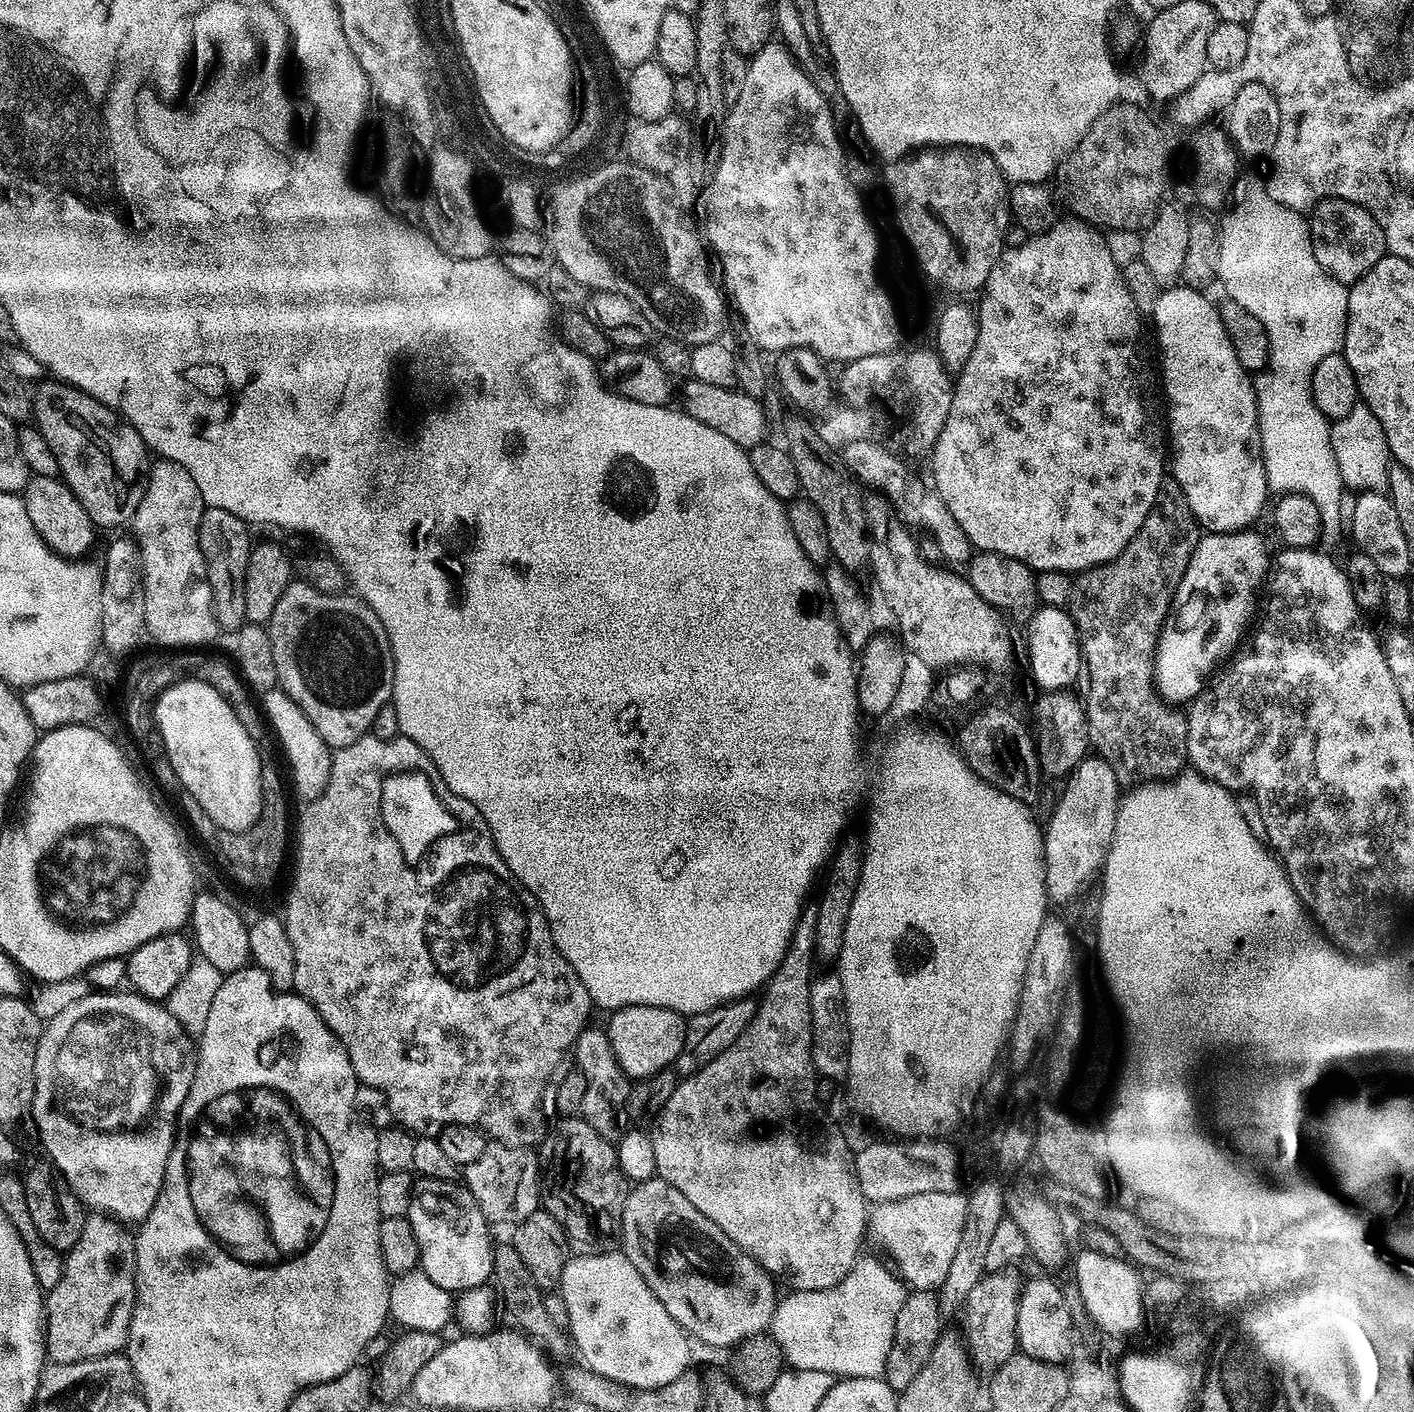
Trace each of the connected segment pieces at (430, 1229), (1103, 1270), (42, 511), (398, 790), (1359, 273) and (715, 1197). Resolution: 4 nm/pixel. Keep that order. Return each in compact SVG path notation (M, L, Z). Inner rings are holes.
M417 1179L412 1185L410 1210L406 1219L414 1230L414 1238L418 1238L419 1271L424 1272L426 1278L434 1282L434 1286L453 1294L461 1294L485 1287L493 1279L492 1263L495 1260L494 1241L492 1242L493 1229L482 1214L482 1210L478 1210L478 1202L474 1202L474 1194L470 1194L470 1190L464 1187L463 1183Z
M1080 1250L1080 1253L1075 1253L1074 1256L1074 1264L1076 1260L1076 1288L1080 1291L1080 1300L1084 1303L1083 1311L1088 1314L1088 1316L1092 1319L1093 1323L1097 1324L1101 1330L1108 1334L1109 1337L1115 1338L1115 1336L1124 1336L1127 1332L1136 1332L1140 1328L1140 1323L1146 1320L1144 1315L1144 1307L1142 1306L1142 1300L1140 1298L1140 1293L1142 1291L1142 1276L1139 1271L1127 1259L1121 1258L1120 1256L1106 1256L1104 1254L1098 1254L1097 1252L1090 1252L1087 1250Z
M33 475L29 477L22 495L35 532L43 538L44 544L56 555L67 560L74 560L89 550L96 534L95 524L65 482L58 478Z
M400 776L400 778L388 780L388 784L384 788L384 814L386 814L390 828L394 830L394 832L390 832L390 838L396 840L396 846L398 846L398 842L402 842L402 846L420 844L426 848L426 844L430 844L438 834L442 834L446 830L488 830L478 809L470 802L466 802L466 798L454 794L454 790L450 790L444 780L434 782L434 796L432 796L430 786L428 786L428 776Z
M1330 197L1312 208L1308 220L1314 258L1338 282L1351 286L1361 280L1386 254L1386 238L1382 226L1362 206L1349 200Z
M805 906L800 911L800 921L797 922L796 928L792 931L792 941L788 944L786 954L782 958L782 962L776 967L776 972L772 975L772 979L766 984L762 994L764 998L760 998L758 1007L756 1009L756 1016L748 1023L748 1028L738 1039L734 1042L734 1046L730 1046L726 1050L722 1050L722 1054L718 1054L718 1058L714 1058L714 1062L710 1062L706 1066L702 1066L702 1070L698 1070L692 1076L683 1077L677 1083L674 1094L670 1094L670 1102L666 1102L666 1106L662 1106L662 1110L654 1117L654 1125L656 1129L651 1129L650 1135L654 1142L654 1162L656 1163L656 1176L661 1180L670 1182L670 1186L674 1186L674 1190L678 1190L689 1200L697 1210L702 1210L702 1214L706 1214L706 1218L710 1218L710 1222L714 1222L714 1226L718 1226L718 1230L722 1230L722 1234L726 1234L726 1238L733 1240L746 1256L757 1260L761 1266L764 1267L773 1277L785 1280L786 1283L798 1292L809 1292L810 1290L826 1290L833 1288L838 1282L842 1282L842 1278L846 1278L846 1274L852 1269L861 1255L860 1243L864 1240L864 1227L867 1229L870 1224L870 1208L866 1203L864 1195L862 1194L862 1186L858 1186L858 1178L856 1177L856 1162L854 1153L850 1147L846 1136L840 1133L840 1128L831 1120L830 1117L824 1113L824 1108L820 1105L820 1100L816 1097L816 1080L818 1081L818 1073L816 1067L812 1064L812 1015L810 1014L810 986L814 979L812 973L812 960L814 961L814 953L816 950L816 927L818 926L818 910L815 906Z

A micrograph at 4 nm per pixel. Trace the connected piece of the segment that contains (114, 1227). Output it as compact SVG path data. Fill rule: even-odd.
M92 1214L82 1226L82 1238L64 1256L62 1279L46 1293L44 1346L54 1364L73 1364L99 1356L115 1356L128 1346L128 1335L136 1305L136 1241L133 1233L106 1214Z

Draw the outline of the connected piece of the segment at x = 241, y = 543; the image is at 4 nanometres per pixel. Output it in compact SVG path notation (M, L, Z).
M205 507L198 526L198 542L202 550L204 565L208 571L208 581L212 591L212 602L216 610L216 622L228 634L234 634L246 622L246 602L243 587L246 566L254 547L254 539L249 525L242 518L230 514L230 510Z

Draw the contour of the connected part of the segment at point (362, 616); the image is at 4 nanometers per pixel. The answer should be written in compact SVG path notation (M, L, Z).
M296 578L286 586L282 598L278 598L278 606L274 606L274 614L269 618L266 627L270 638L270 646L274 650L274 666L276 667L276 679L279 687L283 688L285 694L299 706L302 714L306 714L306 718L310 718L310 722L314 722L318 734L322 734L322 738L326 741L329 748L333 750L345 748L354 742L358 742L358 738L369 735L378 710L382 710L382 706L390 703L392 687L394 686L394 654L378 614L374 614L374 610L370 610L370 606L355 595L326 594L322 590L318 590L313 584L309 584L307 580Z

